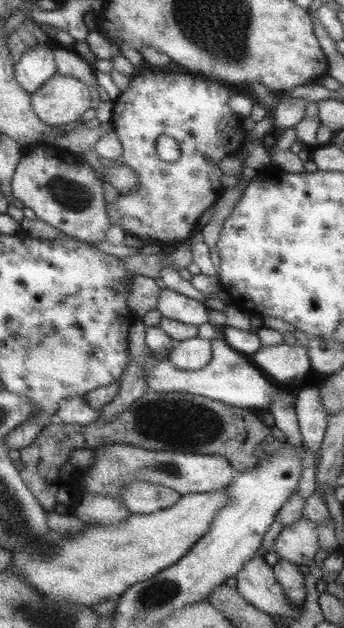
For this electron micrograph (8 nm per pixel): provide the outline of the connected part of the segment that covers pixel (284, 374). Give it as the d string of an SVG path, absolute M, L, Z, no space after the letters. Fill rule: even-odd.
M299 341L295 345L283 342L275 346L262 346L249 359L279 386L295 382L312 370L308 349L305 349Z

